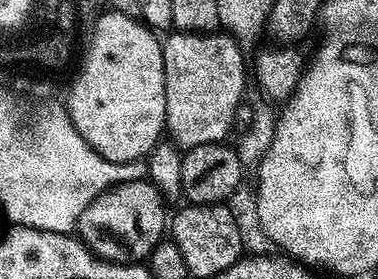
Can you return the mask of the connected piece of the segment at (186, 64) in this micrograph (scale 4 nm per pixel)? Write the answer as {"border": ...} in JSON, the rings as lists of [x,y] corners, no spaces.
{"border":[[[171,32],[163,40],[162,56],[164,57],[164,71],[165,71],[165,115],[166,115],[166,131],[169,138],[175,143],[175,146],[181,150],[187,151],[194,146],[202,144],[212,144],[223,142],[226,135],[233,130],[235,113],[237,107],[243,102],[246,93],[246,57],[241,53],[239,45],[234,38],[227,33],[199,33],[199,32]]]}

